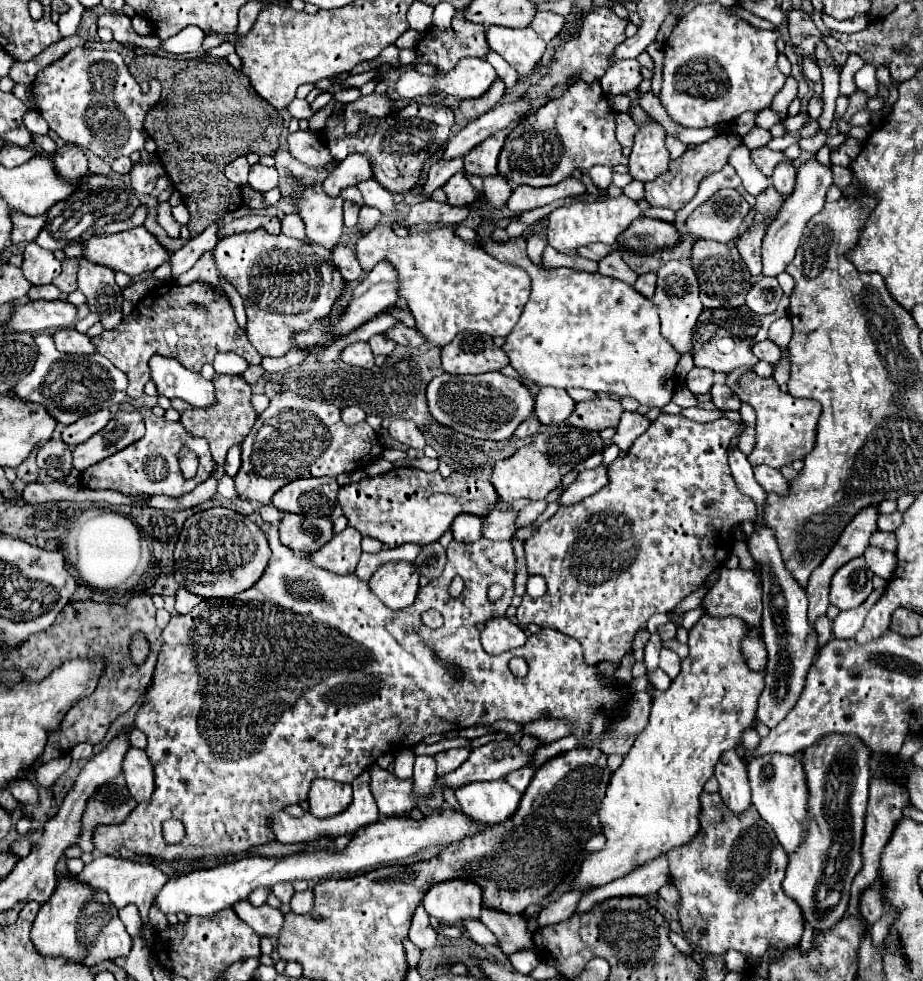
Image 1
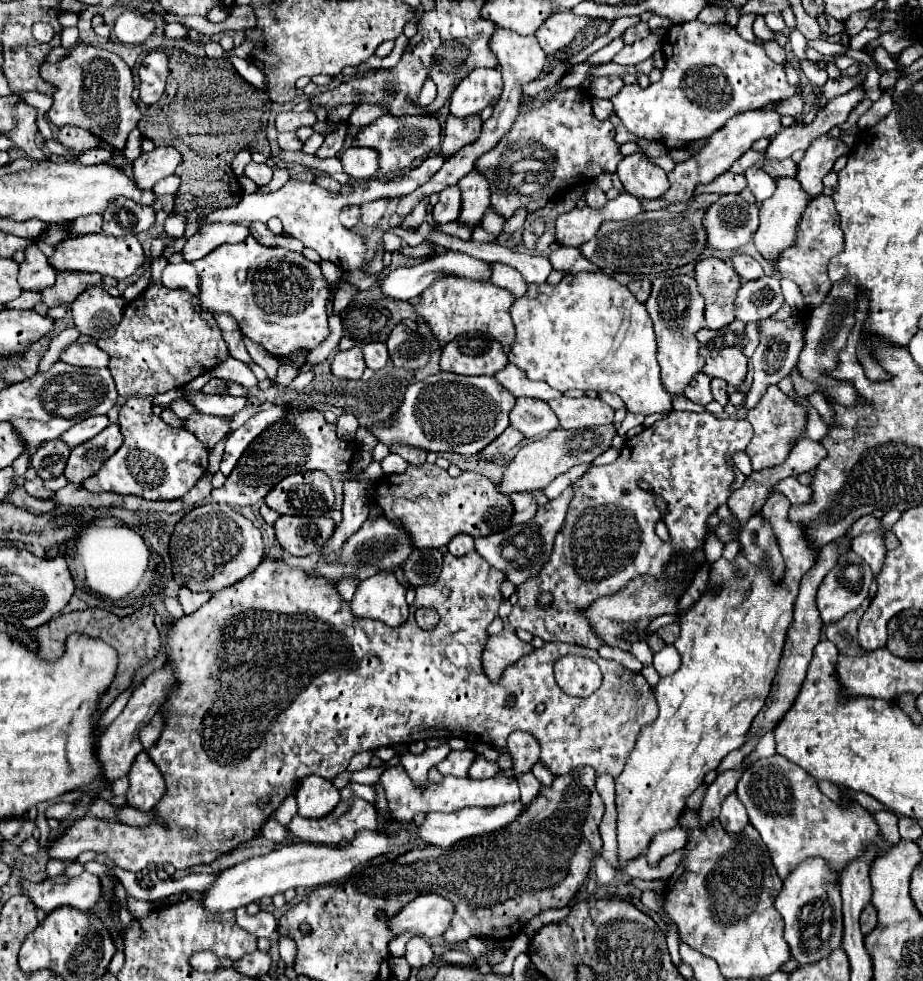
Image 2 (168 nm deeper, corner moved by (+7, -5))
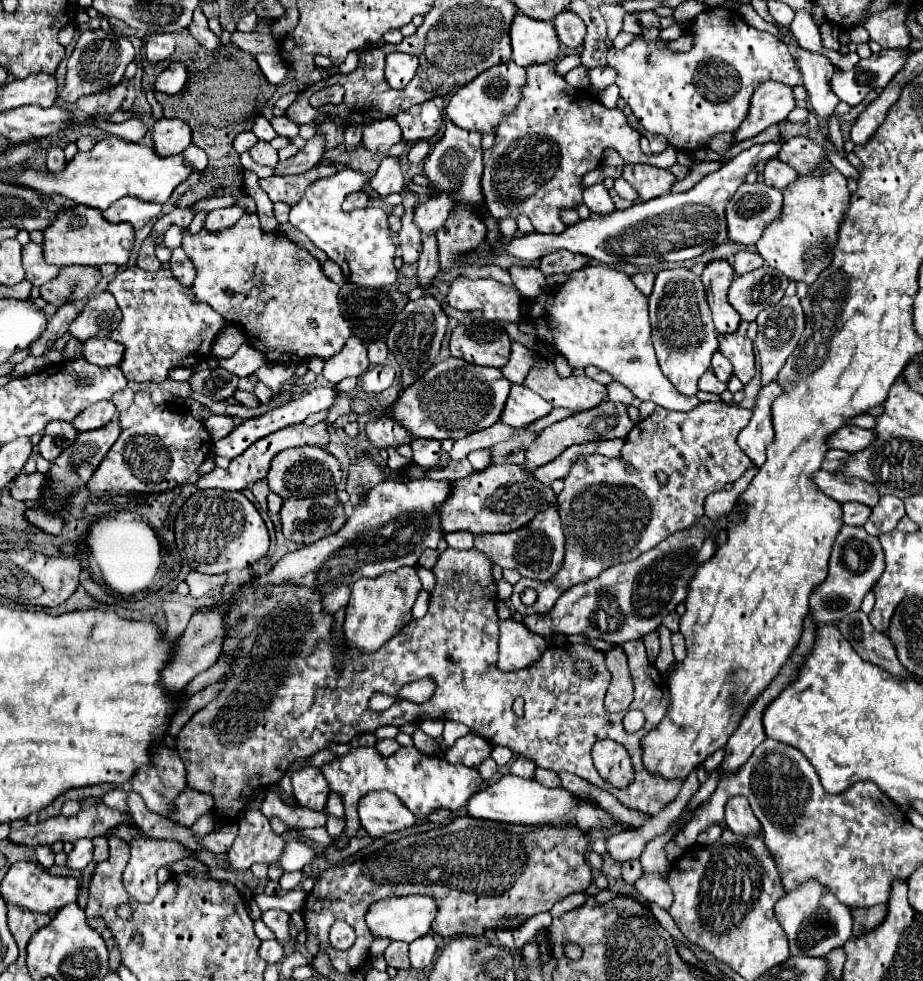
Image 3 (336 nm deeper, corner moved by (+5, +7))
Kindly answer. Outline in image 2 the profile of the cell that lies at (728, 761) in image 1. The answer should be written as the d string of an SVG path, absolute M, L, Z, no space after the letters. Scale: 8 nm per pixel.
M731 793L721 807L721 815L719 815L719 823L723 825L723 829L727 829L727 833L741 833L749 819L747 819L747 811L743 809L743 805L735 799L735 793Z

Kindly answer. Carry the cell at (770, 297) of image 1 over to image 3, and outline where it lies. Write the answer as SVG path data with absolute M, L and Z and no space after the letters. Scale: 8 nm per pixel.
M763 265L741 277L735 277L729 287L729 303L737 309L741 319L755 321L761 309L783 299L787 285L789 279L783 273Z

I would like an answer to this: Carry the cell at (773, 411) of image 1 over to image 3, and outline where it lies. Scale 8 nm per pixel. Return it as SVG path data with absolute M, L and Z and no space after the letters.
M777 381L765 385L759 391L759 397L757 397L757 403L753 407L753 417L751 417L749 425L737 437L739 447L745 451L745 455L757 467L761 467L765 463L765 449L775 439L773 421L771 421L771 405L781 393L783 393L783 387Z

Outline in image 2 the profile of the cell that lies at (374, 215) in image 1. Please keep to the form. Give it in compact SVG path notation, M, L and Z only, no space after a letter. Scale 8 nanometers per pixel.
M379 199L379 201L371 201L361 205L361 223L365 225L377 225L379 219L383 217L383 213L387 211L389 199Z

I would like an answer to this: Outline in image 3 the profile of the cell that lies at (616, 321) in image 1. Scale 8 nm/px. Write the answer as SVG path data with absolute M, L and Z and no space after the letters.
M587 265L585 269L573 271L569 281L553 291L545 291L537 297L521 297L523 305L527 307L527 321L533 325L531 335L545 341L547 345L553 345L571 365L571 369L585 369L589 365L599 367L615 377L621 385L625 385L637 399L641 401L653 401L659 407L675 409L675 411L687 411L697 407L699 399L695 395L683 395L679 393L661 373L655 349L651 343L651 323L649 323L649 311L647 311L647 297L637 291L629 275L623 271L611 269L611 267L595 267Z

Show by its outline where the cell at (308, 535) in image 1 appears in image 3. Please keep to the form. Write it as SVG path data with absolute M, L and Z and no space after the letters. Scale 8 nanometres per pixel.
M335 495L313 499L285 499L281 507L283 535L297 545L311 545L329 533L337 533L345 523L343 505Z

